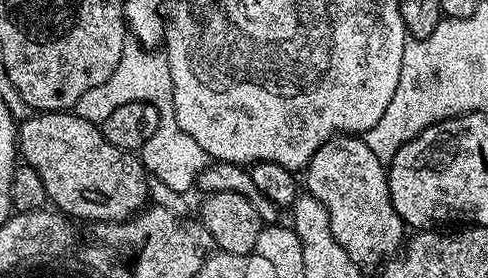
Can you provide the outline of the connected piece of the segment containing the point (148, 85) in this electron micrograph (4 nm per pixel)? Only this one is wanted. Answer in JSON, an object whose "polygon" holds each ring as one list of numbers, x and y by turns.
{"polygon":[[128,41,121,52,121,60,117,60,117,68,113,68,113,76,105,80,105,84,97,84,97,88,89,88,81,100,77,100,74,113,80,114,85,120,102,124,105,116,109,116,121,104,130,102,148,102,157,108,159,123,157,132,145,140,141,151,141,161,152,179,155,178,167,190,172,190,175,196,185,196,192,189,196,189,199,177,209,164,205,148,193,140,177,124,177,116,173,108,173,80,169,76,169,64,162,53,151,48,144,48,138,41]]}

